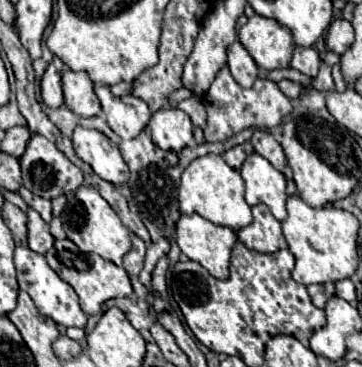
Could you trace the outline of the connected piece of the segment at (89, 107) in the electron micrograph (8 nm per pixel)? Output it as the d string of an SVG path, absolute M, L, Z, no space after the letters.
M64 71L62 73L62 91L64 105L76 113L78 117L94 117L100 115L102 107L94 93L94 83L88 79L88 73L80 71Z

